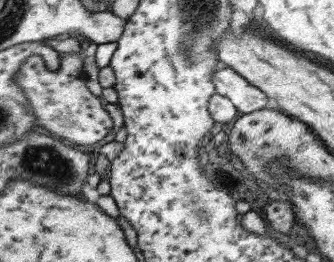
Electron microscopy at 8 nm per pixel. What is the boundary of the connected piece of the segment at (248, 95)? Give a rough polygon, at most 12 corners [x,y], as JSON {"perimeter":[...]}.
{"perimeter":[[228,67],[212,71],[215,94],[249,114],[265,95]]}

